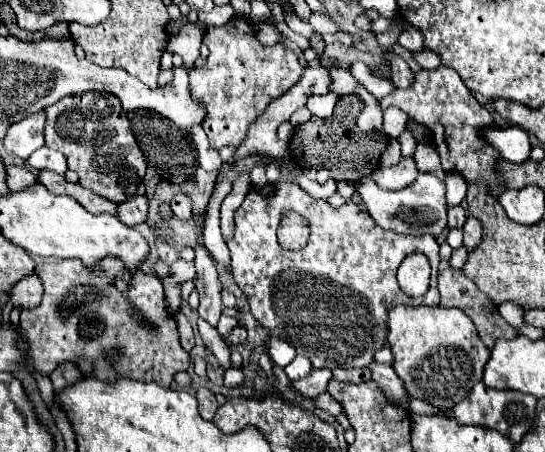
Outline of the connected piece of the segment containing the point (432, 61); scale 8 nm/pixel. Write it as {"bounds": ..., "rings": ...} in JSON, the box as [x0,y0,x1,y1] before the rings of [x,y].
{"bounds":[413,50,441,68],"rings":[[[421,50],[421,52],[415,52],[413,54],[413,60],[421,66],[421,68],[437,68],[437,66],[441,66],[441,60],[439,60],[439,56],[435,54],[435,52],[431,52],[431,50]]]}

